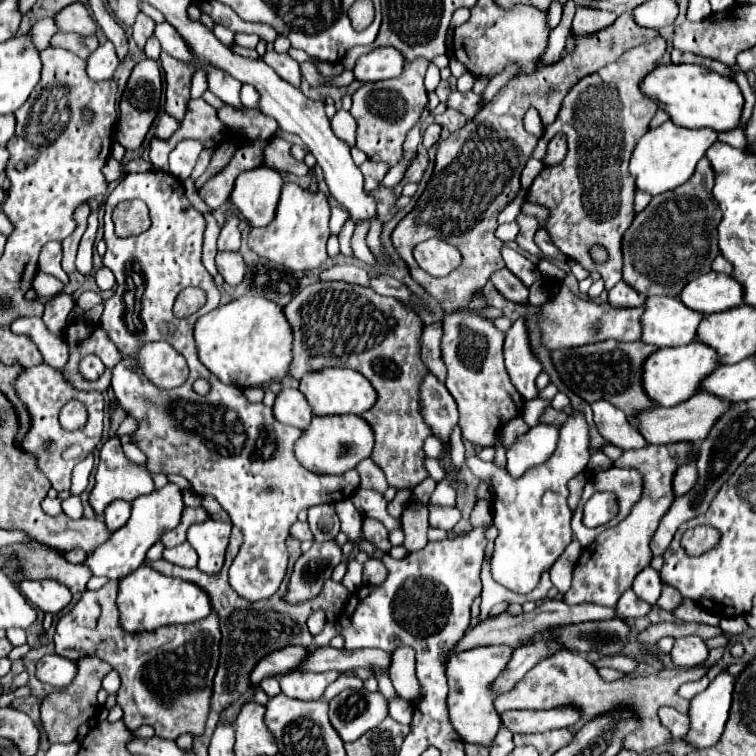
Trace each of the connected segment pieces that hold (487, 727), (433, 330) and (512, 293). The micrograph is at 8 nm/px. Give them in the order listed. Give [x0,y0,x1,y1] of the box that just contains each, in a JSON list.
[[446,645,514,747],[421,321,446,379],[490,269,528,303]]

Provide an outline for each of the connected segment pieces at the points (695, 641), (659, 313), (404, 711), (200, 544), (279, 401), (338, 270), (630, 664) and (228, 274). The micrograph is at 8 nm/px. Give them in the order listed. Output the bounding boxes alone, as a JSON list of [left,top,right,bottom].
[[670,637,708,669],[640,297,702,347],[388,696,413,725],[188,519,230,575],[272,389,312,429],[320,265,370,287],[593,654,637,675],[216,253,244,287]]

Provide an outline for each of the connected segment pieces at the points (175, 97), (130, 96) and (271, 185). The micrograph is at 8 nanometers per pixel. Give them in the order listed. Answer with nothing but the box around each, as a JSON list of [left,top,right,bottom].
[[160,53,194,121],[116,59,162,151],[232,167,282,227]]

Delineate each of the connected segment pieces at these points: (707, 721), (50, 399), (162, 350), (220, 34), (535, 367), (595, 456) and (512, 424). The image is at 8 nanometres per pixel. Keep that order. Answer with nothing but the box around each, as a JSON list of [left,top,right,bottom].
[[683,673,734,748],[16,363,104,491],[137,341,188,389],[214,25,234,49],[504,321,542,399],[588,451,612,473],[502,417,528,449]]

